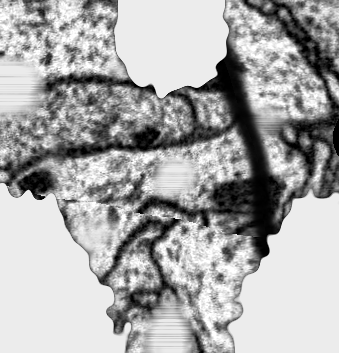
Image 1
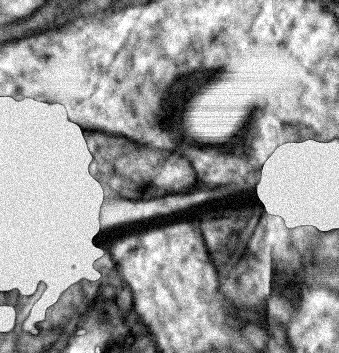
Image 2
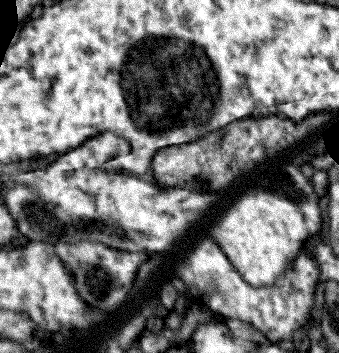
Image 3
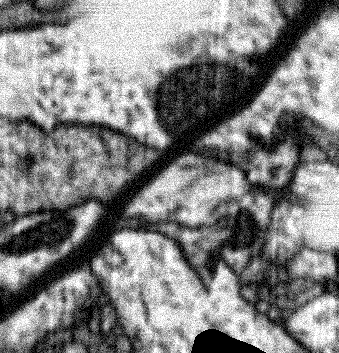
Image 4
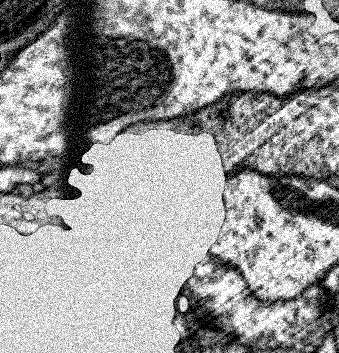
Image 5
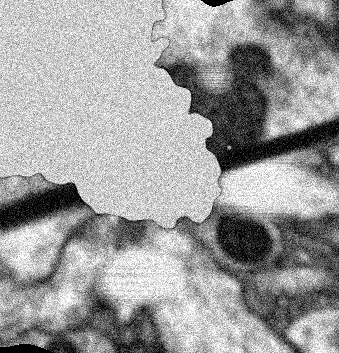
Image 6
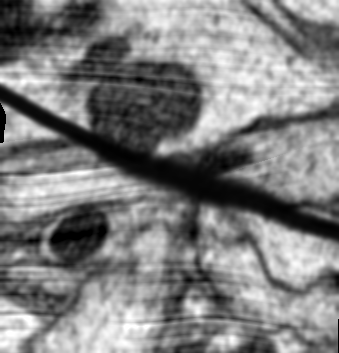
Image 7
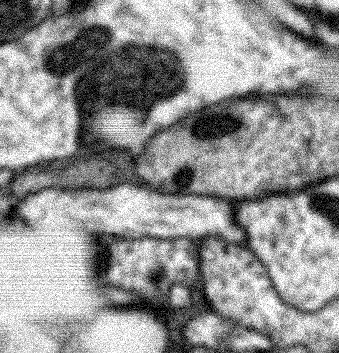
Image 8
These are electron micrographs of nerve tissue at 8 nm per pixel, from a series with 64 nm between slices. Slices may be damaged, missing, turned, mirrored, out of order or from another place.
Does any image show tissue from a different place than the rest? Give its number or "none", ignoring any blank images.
none

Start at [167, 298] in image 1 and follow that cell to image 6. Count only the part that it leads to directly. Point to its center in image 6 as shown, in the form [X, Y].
[125, 312]

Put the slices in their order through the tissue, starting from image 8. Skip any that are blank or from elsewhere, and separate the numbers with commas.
8, 7, 6, 5, 4, 3, 2, 1

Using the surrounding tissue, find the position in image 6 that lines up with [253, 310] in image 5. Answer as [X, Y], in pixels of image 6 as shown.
[55, 289]

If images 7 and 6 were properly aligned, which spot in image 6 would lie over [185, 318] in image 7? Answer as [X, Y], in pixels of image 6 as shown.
[136, 318]

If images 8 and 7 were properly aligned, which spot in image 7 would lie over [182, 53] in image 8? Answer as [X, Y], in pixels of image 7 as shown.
[192, 75]

